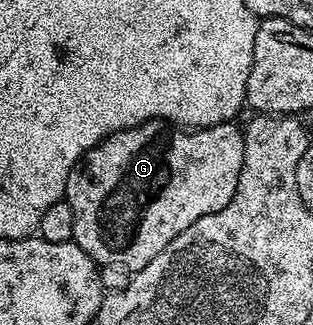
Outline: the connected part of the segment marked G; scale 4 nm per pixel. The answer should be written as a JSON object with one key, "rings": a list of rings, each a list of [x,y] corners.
{"rings":[[[148,121],[142,125],[112,133],[104,141],[100,141],[94,149],[87,151],[78,159],[77,166],[73,168],[67,179],[64,200],[68,201],[71,207],[71,215],[75,215],[73,241],[88,257],[97,262],[98,266],[119,263],[120,266],[130,271],[147,267],[147,263],[151,263],[151,259],[155,259],[155,255],[159,255],[159,251],[163,251],[167,247],[167,243],[171,243],[171,239],[175,239],[175,235],[183,235],[183,231],[187,231],[187,227],[191,227],[191,223],[195,223],[195,219],[203,219],[203,215],[211,215],[215,211],[227,207],[227,203],[231,203],[243,167],[243,143],[245,142],[244,132],[240,128],[236,129],[235,126],[236,124],[226,123],[212,125],[206,129],[188,129],[167,121]]]}

